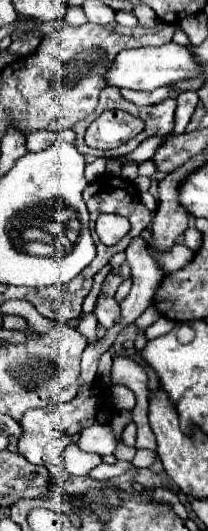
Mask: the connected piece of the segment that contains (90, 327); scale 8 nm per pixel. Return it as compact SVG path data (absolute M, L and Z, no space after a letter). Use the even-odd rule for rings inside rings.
M92 313L86 315L86 317L80 321L80 325L78 325L78 331L88 339L90 345L94 345L94 343L98 341L98 337L96 337L96 325L98 325L98 321L96 321L96 317L94 317Z

